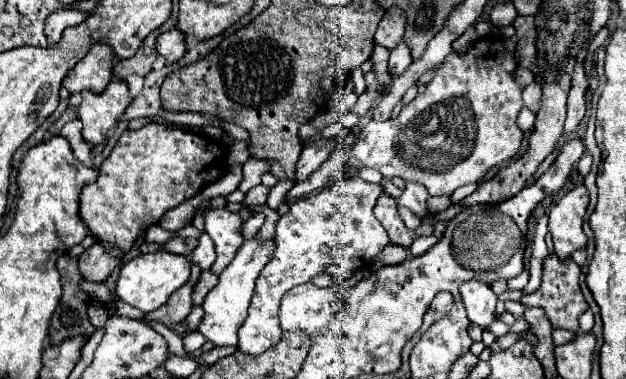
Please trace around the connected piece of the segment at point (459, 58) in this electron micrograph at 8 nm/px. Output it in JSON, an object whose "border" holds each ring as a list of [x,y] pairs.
{"border":[[[482,38],[474,42],[466,52],[450,52],[446,60],[436,70],[434,78],[426,84],[426,90],[418,94],[410,104],[406,104],[394,120],[374,122],[370,120],[358,140],[348,144],[344,150],[336,146],[332,158],[328,160],[332,166],[344,166],[348,160],[358,160],[368,168],[378,170],[386,178],[402,178],[406,182],[418,182],[426,186],[430,196],[450,196],[456,188],[468,182],[480,182],[486,172],[502,162],[508,162],[520,152],[522,130],[516,124],[522,102],[522,86],[516,84],[516,58],[504,46],[504,38]]]}

